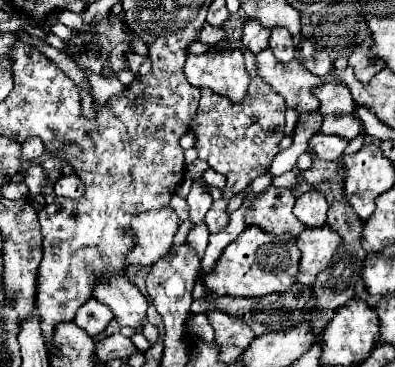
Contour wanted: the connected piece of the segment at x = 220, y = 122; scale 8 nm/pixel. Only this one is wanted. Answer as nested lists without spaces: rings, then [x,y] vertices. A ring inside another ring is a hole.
[[[261,77],[251,79],[249,91],[241,103],[231,103],[229,99],[209,89],[201,91],[199,111],[191,121],[191,129],[197,135],[195,147],[199,151],[199,159],[205,159],[215,171],[227,177],[227,185],[223,187],[223,199],[215,201],[205,217],[209,233],[219,233],[227,227],[229,201],[271,165],[273,157],[277,155],[277,145],[283,139],[285,111],[287,105],[283,97],[273,93],[273,89],[265,81],[261,81]]]

